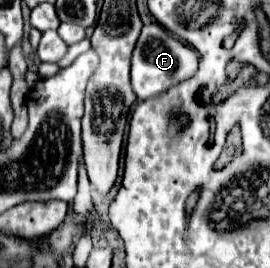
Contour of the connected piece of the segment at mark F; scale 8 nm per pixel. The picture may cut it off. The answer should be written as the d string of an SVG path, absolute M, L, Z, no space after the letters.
M157 22L145 24L143 30L141 30L141 36L135 44L133 58L131 58L131 86L133 86L133 92L137 94L139 100L155 96L155 94L167 90L169 86L191 78L193 72L197 70L197 62L199 62L199 56L197 56L197 50L193 46L189 46L187 42L177 40L173 34L169 34Z

